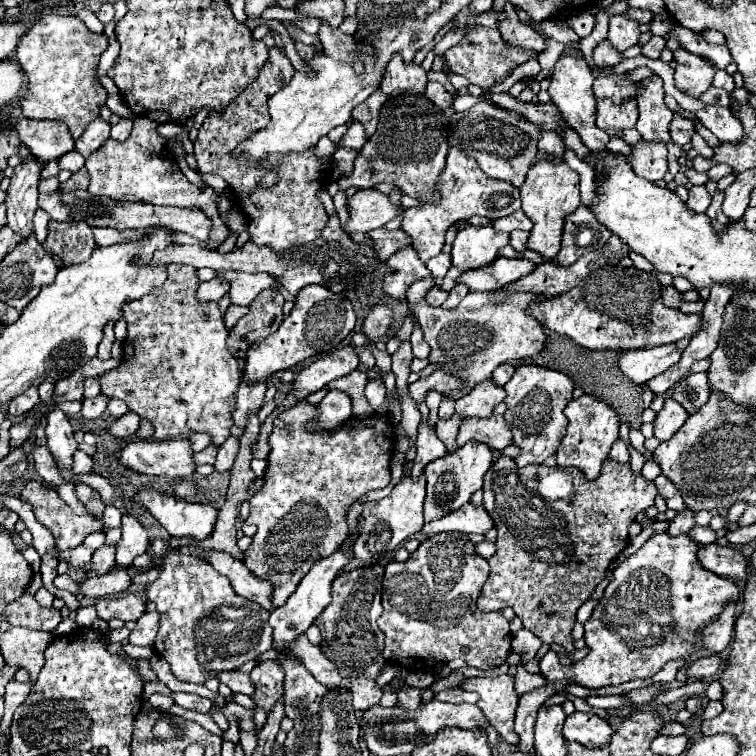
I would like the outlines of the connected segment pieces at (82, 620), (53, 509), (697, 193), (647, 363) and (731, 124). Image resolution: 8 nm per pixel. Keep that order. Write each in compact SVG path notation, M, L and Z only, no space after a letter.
M94 606L79 607L76 611L76 624L78 628L90 628L97 618Z
M28 482L22 498L32 504L36 520L52 532L58 550L76 548L88 534L104 528L94 516L76 516L55 490L42 482Z
M692 186L690 188L690 196L688 196L688 202L686 202L688 210L692 210L696 214L706 212L706 208L710 206L710 202L712 202L712 196L708 194L706 186Z
M662 344L654 348L638 348L634 352L622 352L618 356L618 368L634 382L644 384L660 372L668 370L680 360L676 344Z
M706 106L704 110L696 112L696 118L722 142L740 142L744 138L742 124L736 116L732 116L730 108Z

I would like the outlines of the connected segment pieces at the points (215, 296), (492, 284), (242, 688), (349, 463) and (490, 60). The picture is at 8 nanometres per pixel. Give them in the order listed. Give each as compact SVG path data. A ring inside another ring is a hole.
M210 280L210 282L198 284L196 298L198 298L200 302L212 302L212 300L218 302L226 292L228 292L226 280Z
M496 258L496 264L488 264L488 268L476 268L476 272L464 272L460 276L460 284L466 284L470 292L490 292L498 290L514 280L520 280L528 272L532 272L534 264L526 258Z
M238 670L222 672L218 676L218 680L224 682L232 692L240 692L240 694L248 694L248 696L254 692L254 686L252 686L248 674L244 674L244 672L238 672Z
M386 398L382 406L382 414L372 414L370 418L348 418L346 424L342 424L336 430L322 430L314 428L310 430L310 422L318 420L318 408L308 402L298 402L292 408L288 408L288 418L284 418L286 428L274 428L270 434L270 456L268 456L268 468L264 472L262 488L252 496L250 500L250 516L248 524L258 526L258 532L254 534L254 540L250 548L246 550L246 568L260 576L262 580L268 580L272 584L272 606L280 608L286 604L288 596L296 590L300 580L308 574L312 564L316 560L322 560L324 556L330 556L336 552L342 542L348 538L348 524L346 524L346 512L350 506L366 492L380 490L390 484L390 458L396 444L394 426L390 424L390 400Z
M478 26L478 28L470 30L456 46L448 48L448 50L444 52L444 58L446 58L446 62L448 62L448 66L450 66L450 70L452 70L454 74L466 76L472 84L478 84L478 86L482 86L482 88L488 88L488 82L494 82L496 76L503 76L508 72L513 72L518 66L520 54L516 56L515 52L517 52L517 50L522 50L522 64L531 58L537 58L539 55L539 53L534 50L514 48L514 46L508 46L508 48L506 48L506 46L508 46L508 44L502 40L498 28ZM512 56L514 56L514 60L518 60L518 62L512 61Z

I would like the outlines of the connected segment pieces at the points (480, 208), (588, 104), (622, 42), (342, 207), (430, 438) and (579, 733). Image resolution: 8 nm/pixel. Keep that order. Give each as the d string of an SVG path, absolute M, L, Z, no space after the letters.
M450 148L446 156L446 166L438 176L438 194L440 198L436 202L426 202L422 206L404 210L402 230L412 238L414 250L422 262L428 262L430 258L442 252L444 234L448 226L452 226L456 220L478 214L494 222L520 208L520 192L508 182L500 182L500 180L484 176L476 160L466 156L460 148Z
M562 56L554 66L552 84L550 84L548 92L552 96L552 102L562 112L562 118L578 132L578 136L588 146L588 150L600 152L600 150L606 148L610 136L606 132L600 132L600 128L596 126L596 98L594 98L594 92L592 92L592 82L594 82L594 76L592 76L584 58Z
M616 14L610 20L610 30L608 30L608 42L616 52L624 52L632 46L638 44L640 38L640 24L636 20L628 20L620 14Z
M339 188L339 191L333 197L333 202L334 202L334 206L338 214L338 217L340 218L341 228L344 229L344 226L346 226L349 220L349 214L346 210L347 197L345 195L344 189Z
M420 424L418 438L416 438L416 448L418 448L418 454L416 454L416 460L414 460L414 466L412 466L414 478L424 472L428 462L446 456L446 446L438 440L436 432L428 424Z
M574 712L566 718L566 724L562 728L562 734L566 740L580 742L588 748L598 748L610 742L612 728L606 720L592 712Z

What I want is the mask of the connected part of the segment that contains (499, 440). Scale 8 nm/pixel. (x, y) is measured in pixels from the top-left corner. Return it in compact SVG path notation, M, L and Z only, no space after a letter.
M492 414L490 418L462 418L456 442L464 446L468 440L482 442L492 450L502 450L512 444L512 432L504 416Z

